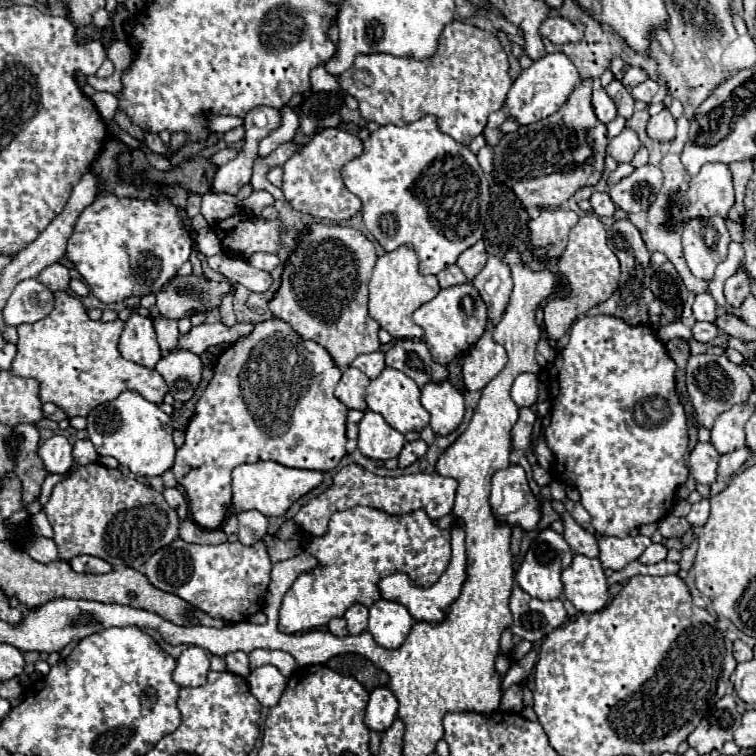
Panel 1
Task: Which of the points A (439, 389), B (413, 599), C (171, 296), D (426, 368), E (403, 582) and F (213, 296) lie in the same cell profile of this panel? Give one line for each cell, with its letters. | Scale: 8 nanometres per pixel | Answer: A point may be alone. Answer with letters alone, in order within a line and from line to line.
A
B E
C F
D

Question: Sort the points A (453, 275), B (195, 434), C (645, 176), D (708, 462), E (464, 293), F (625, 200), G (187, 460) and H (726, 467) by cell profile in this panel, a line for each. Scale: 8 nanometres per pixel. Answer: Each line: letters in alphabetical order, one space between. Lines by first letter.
A
B G
C F
D
E
H

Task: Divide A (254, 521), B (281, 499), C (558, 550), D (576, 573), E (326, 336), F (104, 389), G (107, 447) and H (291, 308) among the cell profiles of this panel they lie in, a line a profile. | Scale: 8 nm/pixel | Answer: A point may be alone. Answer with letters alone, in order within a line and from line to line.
A
B
C
D
E H
F
G

